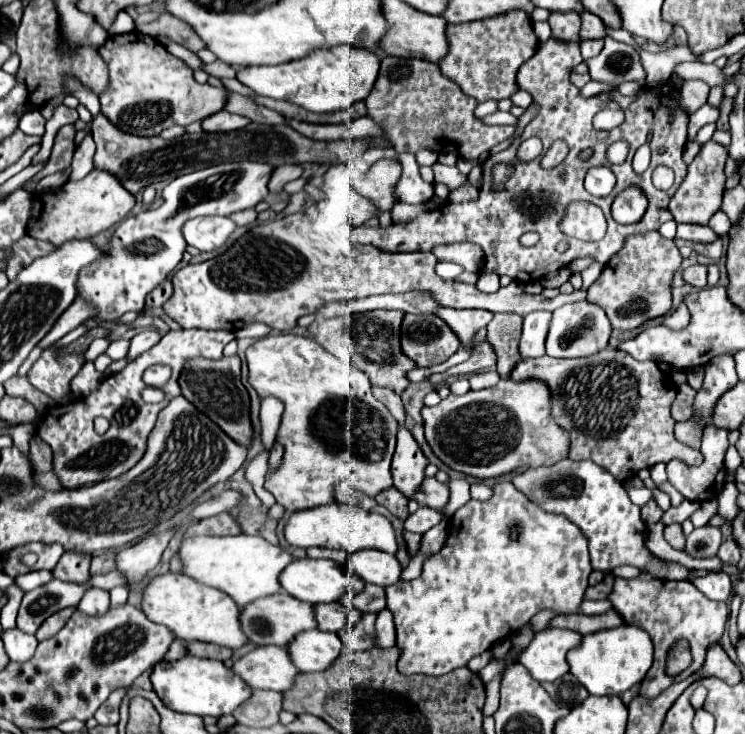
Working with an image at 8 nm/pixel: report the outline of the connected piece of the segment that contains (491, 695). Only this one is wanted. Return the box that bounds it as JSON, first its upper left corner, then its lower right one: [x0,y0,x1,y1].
[483,678,501,714]

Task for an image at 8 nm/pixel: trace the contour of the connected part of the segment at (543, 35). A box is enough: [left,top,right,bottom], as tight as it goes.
[533,22,551,44]

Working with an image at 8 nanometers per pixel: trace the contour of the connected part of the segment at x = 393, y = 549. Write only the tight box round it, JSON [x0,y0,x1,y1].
[285,502,399,554]

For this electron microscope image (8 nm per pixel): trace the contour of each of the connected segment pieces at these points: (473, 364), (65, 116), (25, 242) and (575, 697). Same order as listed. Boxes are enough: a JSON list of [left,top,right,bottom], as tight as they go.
[[447,346,495,376],[31,106,79,164],[5,234,55,280],[541,672,589,708]]

